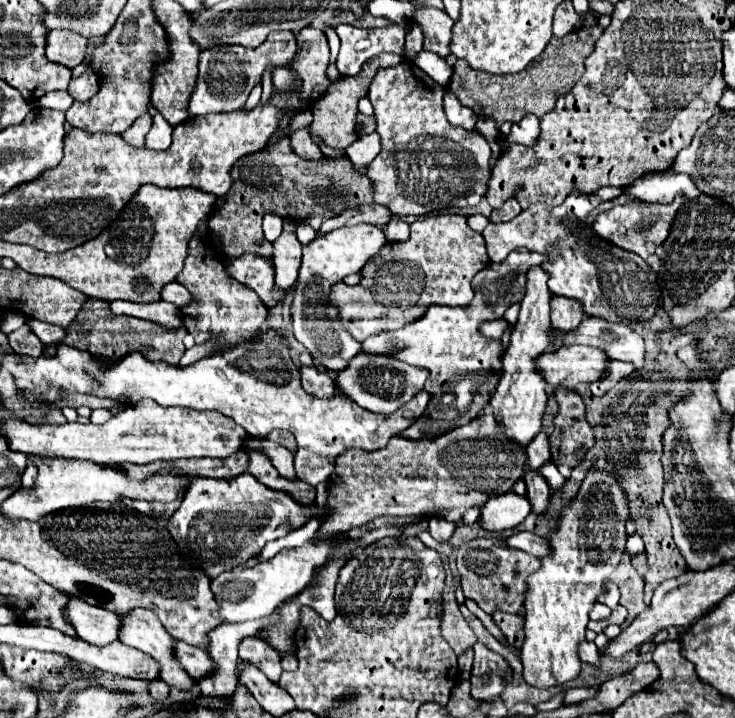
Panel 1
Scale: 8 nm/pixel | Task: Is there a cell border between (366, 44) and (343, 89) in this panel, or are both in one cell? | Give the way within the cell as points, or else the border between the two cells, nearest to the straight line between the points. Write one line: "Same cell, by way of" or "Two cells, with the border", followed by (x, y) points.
Two cells, with the border (340, 76), (358, 75), (366, 61), (383, 52), (395, 53), (403, 58)

